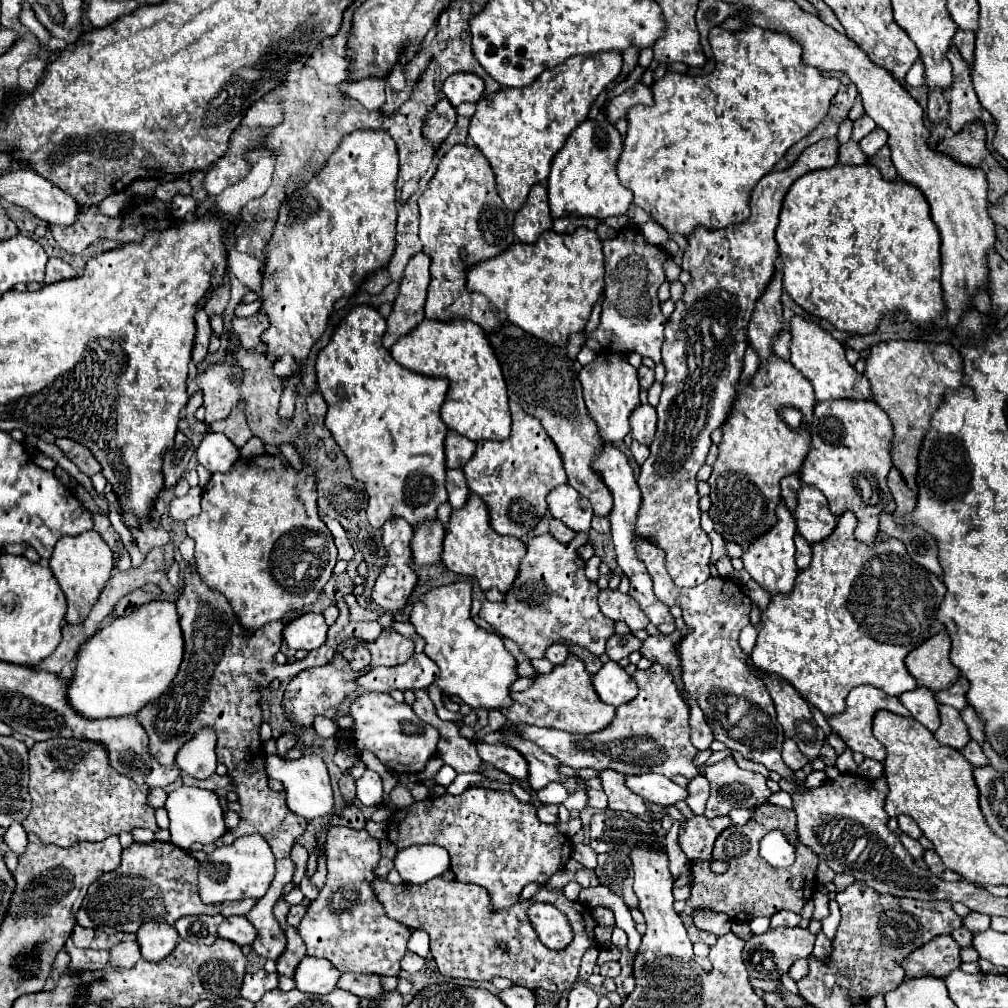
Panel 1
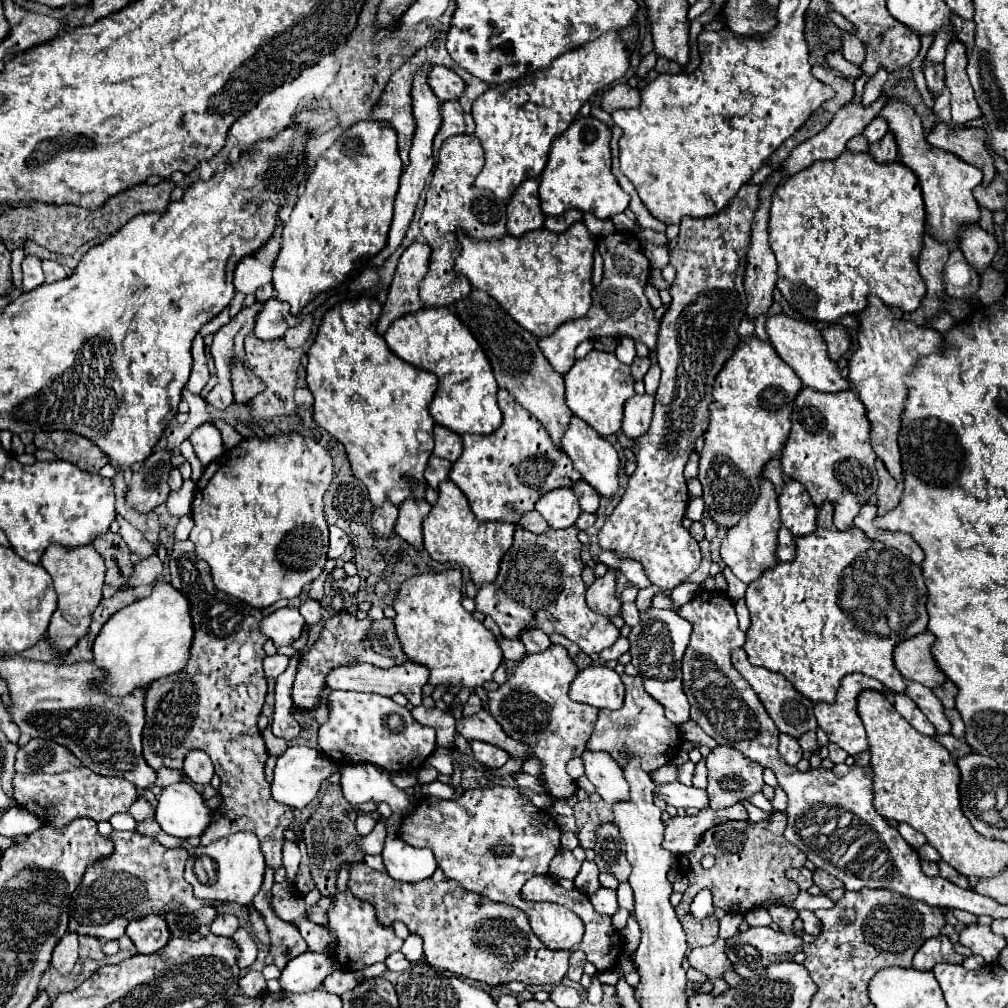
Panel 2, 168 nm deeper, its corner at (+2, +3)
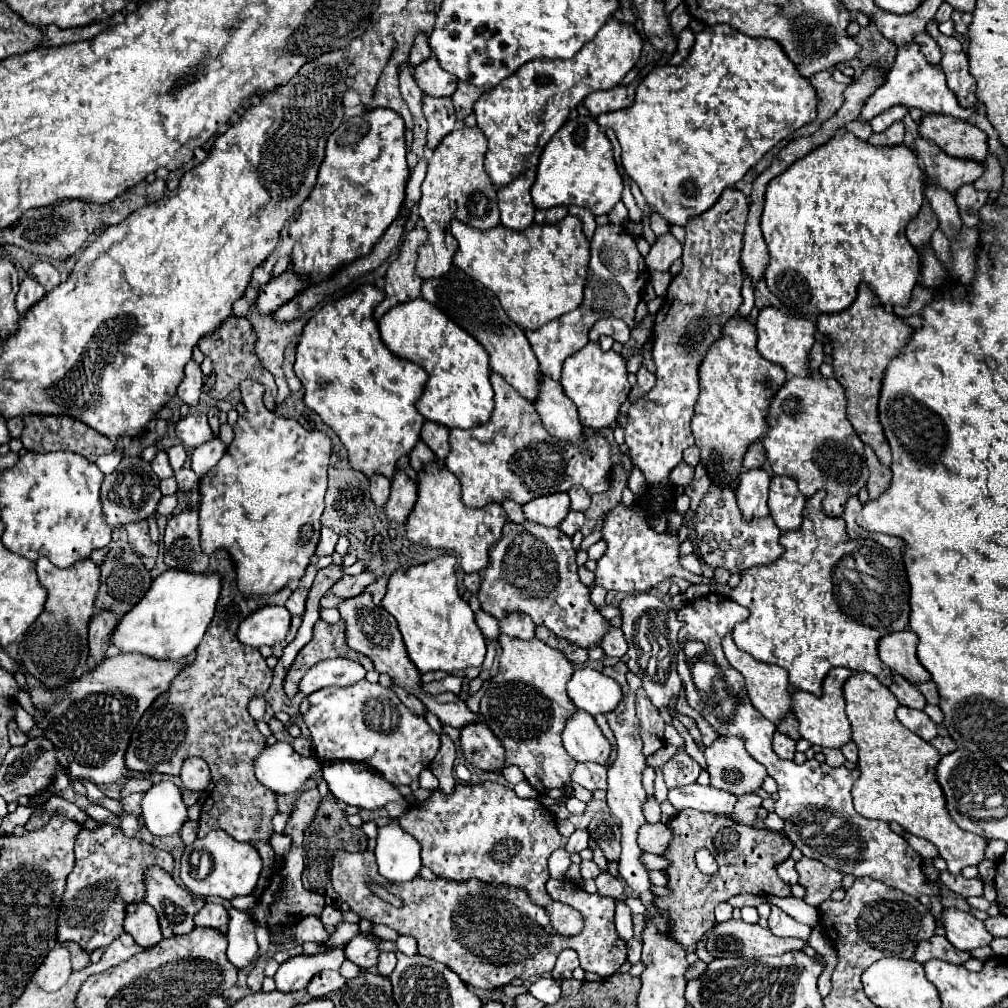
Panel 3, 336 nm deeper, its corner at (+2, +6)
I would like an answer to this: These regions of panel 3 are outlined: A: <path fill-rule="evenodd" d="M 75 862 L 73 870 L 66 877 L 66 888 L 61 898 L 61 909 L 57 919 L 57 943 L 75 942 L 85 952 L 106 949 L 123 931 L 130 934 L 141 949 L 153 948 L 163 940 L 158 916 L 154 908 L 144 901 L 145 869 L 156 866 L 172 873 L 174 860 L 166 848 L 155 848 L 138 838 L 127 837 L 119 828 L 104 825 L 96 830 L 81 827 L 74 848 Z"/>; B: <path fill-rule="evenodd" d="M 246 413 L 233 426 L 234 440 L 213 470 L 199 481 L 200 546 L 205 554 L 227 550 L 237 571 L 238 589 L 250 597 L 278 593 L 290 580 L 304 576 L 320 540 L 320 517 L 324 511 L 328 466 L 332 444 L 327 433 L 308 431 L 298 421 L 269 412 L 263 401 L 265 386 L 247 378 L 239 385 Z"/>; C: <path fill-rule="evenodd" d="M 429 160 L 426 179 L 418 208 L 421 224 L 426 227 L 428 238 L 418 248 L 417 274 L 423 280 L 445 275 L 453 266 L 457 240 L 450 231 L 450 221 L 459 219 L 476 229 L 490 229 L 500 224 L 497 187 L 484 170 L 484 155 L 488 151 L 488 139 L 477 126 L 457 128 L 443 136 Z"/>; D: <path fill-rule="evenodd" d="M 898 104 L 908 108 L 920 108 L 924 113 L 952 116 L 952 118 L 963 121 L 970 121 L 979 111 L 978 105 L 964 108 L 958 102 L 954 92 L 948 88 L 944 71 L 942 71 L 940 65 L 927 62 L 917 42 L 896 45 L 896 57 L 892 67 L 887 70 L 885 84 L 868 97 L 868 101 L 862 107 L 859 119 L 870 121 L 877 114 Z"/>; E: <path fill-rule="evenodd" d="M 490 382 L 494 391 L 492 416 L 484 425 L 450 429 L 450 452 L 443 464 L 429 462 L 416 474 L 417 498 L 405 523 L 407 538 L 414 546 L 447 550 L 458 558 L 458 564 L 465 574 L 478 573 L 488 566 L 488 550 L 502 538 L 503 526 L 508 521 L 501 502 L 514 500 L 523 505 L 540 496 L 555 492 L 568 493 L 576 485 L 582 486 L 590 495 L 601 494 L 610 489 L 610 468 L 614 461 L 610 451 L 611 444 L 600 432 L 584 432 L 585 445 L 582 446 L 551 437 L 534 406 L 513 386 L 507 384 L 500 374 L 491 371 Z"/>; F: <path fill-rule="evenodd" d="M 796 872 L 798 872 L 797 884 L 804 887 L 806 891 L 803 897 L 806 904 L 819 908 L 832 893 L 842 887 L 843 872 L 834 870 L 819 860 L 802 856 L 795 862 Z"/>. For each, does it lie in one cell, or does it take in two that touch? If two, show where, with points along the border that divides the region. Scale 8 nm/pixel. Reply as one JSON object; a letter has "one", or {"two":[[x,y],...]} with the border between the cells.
{"A":{"two":[[142,902],[131,902],[125,908],[122,923],[123,930]]},"B":"one","C":"one","D":"one","E":{"two":[[443,462],[460,482],[461,499],[468,506],[482,507],[492,501],[500,504]]},"F":"one"}

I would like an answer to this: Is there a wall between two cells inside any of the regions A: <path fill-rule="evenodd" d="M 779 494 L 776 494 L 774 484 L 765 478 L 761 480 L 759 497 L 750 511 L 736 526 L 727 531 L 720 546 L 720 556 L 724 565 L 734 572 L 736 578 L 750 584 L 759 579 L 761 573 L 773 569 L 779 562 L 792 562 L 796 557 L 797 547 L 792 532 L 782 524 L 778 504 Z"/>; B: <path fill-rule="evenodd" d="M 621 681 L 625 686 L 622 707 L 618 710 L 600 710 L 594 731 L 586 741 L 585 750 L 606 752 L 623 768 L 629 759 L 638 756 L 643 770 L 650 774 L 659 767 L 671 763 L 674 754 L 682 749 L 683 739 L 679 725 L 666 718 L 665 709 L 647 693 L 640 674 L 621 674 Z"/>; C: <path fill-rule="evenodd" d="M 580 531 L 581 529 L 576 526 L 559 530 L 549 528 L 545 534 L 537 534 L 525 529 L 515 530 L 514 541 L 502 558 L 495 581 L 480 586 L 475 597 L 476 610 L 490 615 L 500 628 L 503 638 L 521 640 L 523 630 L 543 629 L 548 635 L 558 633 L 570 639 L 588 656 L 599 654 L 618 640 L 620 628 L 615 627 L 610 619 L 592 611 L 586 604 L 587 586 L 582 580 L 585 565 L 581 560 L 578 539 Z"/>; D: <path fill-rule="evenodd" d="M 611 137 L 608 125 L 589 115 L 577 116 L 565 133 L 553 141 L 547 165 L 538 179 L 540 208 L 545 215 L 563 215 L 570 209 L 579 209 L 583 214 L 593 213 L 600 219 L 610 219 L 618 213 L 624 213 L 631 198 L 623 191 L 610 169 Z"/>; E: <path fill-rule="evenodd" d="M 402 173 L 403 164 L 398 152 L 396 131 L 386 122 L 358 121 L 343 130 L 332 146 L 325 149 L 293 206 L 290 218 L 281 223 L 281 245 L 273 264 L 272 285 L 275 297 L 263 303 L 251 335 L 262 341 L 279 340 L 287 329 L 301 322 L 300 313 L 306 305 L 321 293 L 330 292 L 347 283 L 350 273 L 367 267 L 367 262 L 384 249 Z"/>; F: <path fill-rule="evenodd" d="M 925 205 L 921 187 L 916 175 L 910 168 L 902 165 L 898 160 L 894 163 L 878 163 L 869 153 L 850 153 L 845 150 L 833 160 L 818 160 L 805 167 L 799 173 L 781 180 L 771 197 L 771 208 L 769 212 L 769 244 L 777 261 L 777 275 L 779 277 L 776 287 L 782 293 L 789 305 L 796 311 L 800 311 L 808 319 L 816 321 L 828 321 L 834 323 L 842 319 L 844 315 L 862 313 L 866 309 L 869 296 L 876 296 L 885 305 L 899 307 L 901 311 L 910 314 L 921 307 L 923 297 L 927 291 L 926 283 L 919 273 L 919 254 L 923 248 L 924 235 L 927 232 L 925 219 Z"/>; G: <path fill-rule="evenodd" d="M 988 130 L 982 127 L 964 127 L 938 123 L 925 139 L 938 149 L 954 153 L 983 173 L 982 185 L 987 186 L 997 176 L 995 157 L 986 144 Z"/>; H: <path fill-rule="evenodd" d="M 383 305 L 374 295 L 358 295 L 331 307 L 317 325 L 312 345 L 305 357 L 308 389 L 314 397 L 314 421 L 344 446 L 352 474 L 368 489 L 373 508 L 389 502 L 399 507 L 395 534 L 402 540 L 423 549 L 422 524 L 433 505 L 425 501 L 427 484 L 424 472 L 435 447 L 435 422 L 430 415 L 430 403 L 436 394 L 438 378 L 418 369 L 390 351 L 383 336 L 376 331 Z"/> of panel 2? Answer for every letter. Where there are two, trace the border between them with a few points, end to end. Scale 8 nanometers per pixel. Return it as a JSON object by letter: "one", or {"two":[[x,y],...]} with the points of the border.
{"A":{"two":[[782,524],[777,531],[777,547],[775,550],[779,561]]},"B":"one","C":"one","D":"one","E":{"two":[[274,298],[286,302],[289,305],[290,311],[300,316]]},"F":"one","G":"one","H":{"two":[[423,500],[406,498],[399,506]]}}

